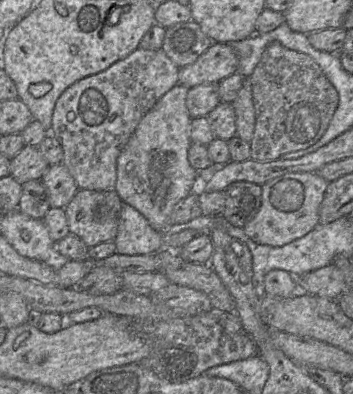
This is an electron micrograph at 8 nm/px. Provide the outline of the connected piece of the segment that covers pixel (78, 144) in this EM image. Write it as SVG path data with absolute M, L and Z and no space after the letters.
M137 48L106 70L85 77L58 98L50 134L60 143L66 166L79 189L114 190L117 159L140 120L176 84L179 68L162 49Z

